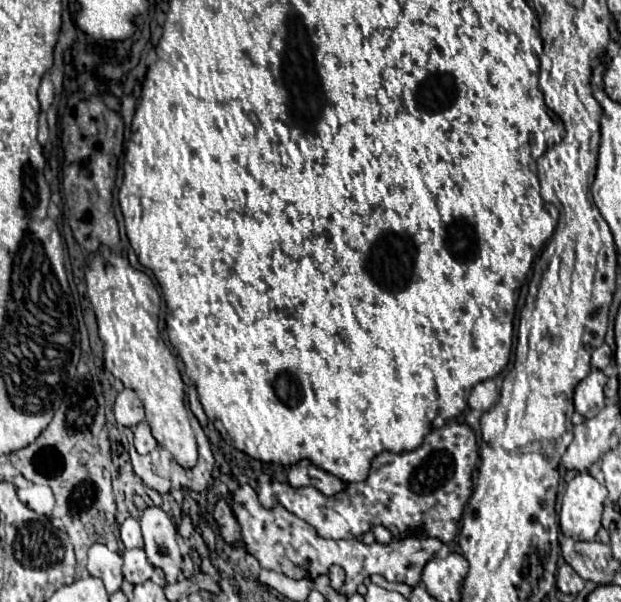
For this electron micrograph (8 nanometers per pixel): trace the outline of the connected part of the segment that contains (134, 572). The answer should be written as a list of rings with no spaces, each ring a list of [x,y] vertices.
[[[125,549],[123,551],[123,575],[133,585],[143,583],[153,575],[153,567],[143,549]]]

